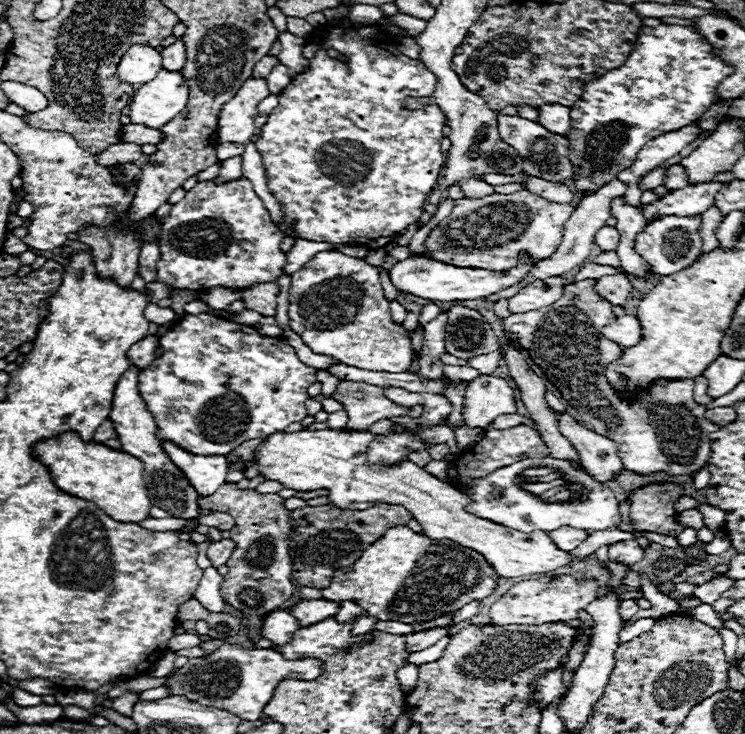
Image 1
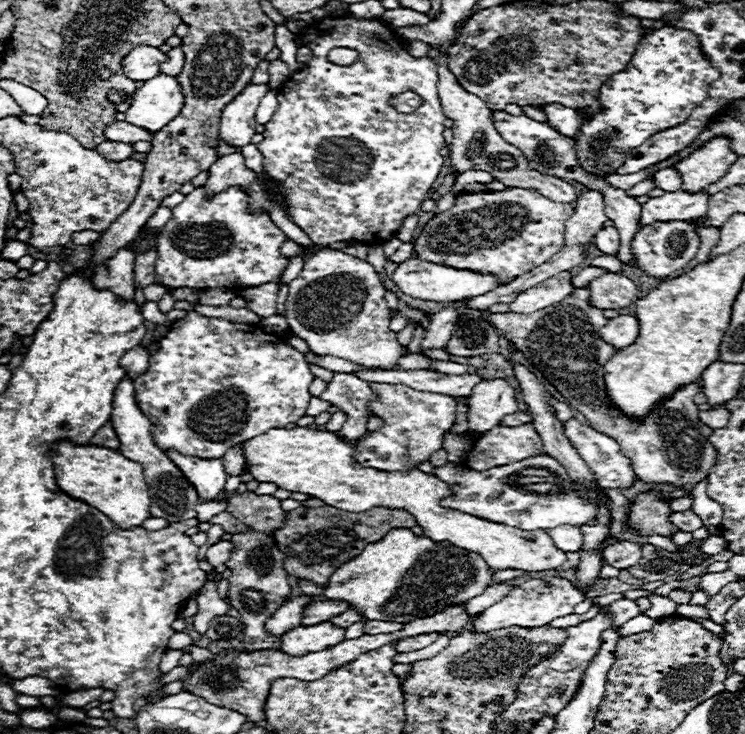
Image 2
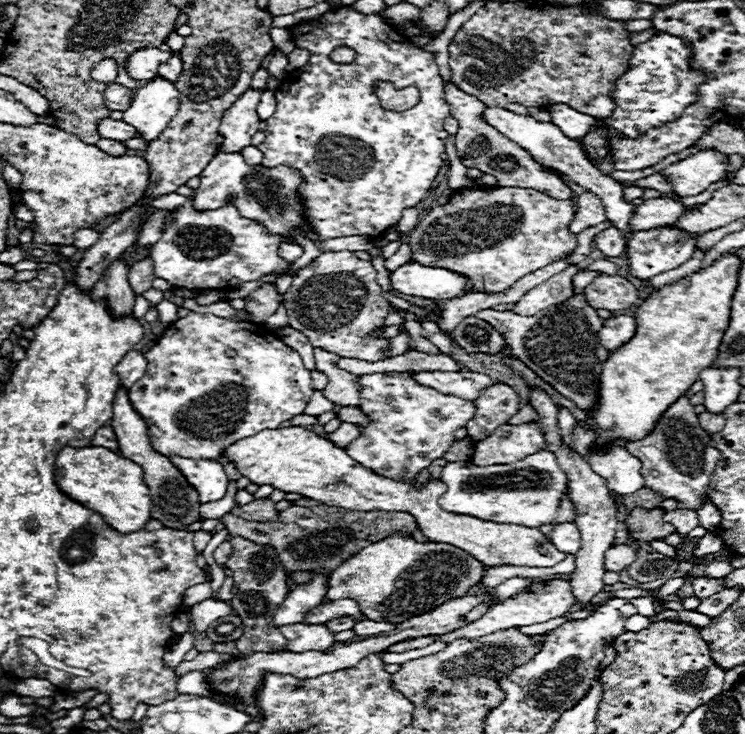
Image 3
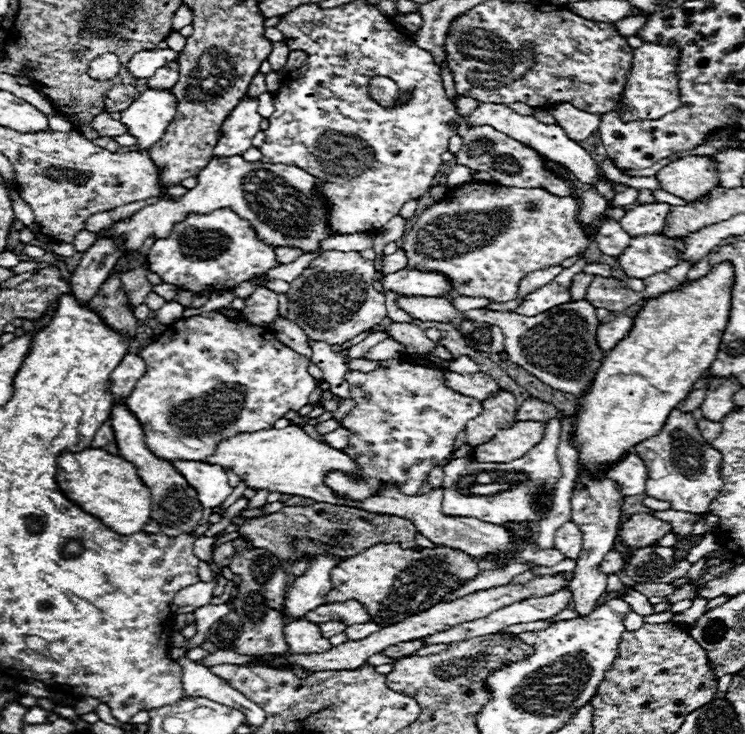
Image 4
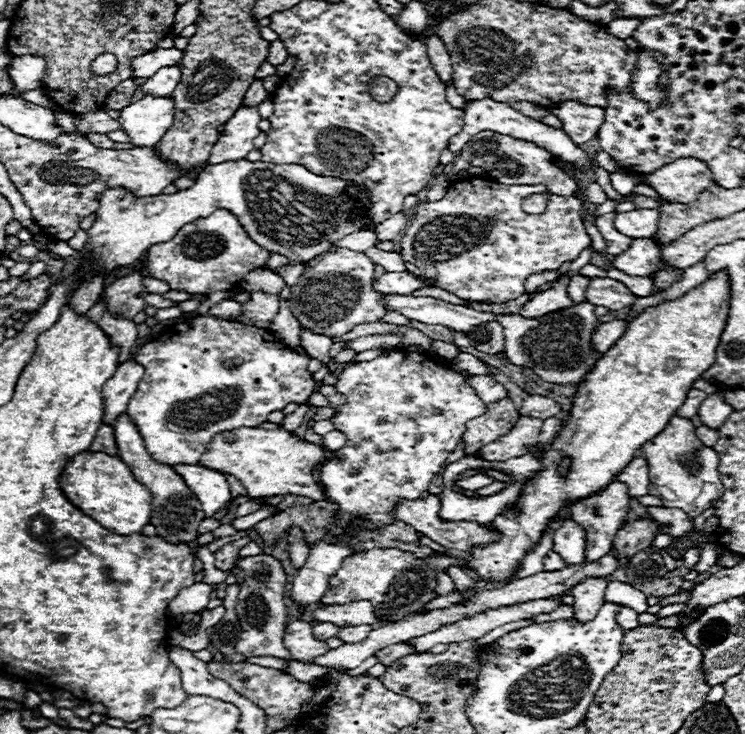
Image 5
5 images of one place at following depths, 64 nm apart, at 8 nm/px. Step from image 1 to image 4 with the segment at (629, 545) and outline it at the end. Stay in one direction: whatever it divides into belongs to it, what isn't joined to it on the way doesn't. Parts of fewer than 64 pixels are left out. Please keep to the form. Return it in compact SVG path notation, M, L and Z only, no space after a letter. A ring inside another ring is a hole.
M610 550L610 552L604 556L604 562L600 564L600 572L602 572L602 574L616 574L616 572L622 570L624 562L626 562L626 560L622 558L620 552Z

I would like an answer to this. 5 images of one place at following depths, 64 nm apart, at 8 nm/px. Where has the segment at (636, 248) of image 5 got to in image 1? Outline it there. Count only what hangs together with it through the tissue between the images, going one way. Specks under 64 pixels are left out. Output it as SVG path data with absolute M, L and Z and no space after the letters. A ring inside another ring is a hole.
M690 216L690 218L660 218L656 222L650 222L638 236L636 236L636 252L656 270L658 276L670 276L676 274L684 268L688 268L698 256L702 248L702 238L698 234L700 226L700 216Z

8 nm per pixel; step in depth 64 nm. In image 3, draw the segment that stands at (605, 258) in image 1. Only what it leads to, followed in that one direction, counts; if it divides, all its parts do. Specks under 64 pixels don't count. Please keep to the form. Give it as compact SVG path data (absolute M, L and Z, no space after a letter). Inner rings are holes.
M600 258L600 260L592 262L586 270L596 270L596 272L600 272L600 274L616 274L616 272L618 272L616 264L612 264L612 262L604 260L604 258Z

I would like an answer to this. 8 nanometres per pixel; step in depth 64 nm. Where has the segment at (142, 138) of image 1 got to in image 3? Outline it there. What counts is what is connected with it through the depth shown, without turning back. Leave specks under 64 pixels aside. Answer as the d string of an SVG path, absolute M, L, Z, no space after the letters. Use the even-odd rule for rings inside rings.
M102 118L98 122L98 132L100 132L102 138L112 138L112 140L118 140L118 142L138 136L138 132L132 126L128 126L122 120L112 120L112 118Z

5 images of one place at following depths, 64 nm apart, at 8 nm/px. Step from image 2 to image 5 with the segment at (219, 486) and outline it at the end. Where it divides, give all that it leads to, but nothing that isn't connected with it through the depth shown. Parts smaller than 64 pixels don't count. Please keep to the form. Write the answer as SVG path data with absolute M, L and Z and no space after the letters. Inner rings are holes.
M178 464L174 470L184 478L184 482L188 482L188 488L196 494L202 504L202 511L208 518L226 508L226 504L232 500L224 474L198 464Z

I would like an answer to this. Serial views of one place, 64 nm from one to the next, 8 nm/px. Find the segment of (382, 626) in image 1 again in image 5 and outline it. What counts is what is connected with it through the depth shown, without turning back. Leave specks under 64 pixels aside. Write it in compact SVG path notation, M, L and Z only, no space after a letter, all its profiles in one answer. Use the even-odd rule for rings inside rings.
M362 624L362 626L344 626L338 634L338 638L344 642L344 644L354 644L354 642L362 642L368 634L370 634L372 626L368 624Z

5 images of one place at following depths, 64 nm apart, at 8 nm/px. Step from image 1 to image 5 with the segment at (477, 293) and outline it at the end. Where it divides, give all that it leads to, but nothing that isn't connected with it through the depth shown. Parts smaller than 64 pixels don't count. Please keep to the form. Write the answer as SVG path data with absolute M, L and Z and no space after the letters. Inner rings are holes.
M384 272L374 280L374 290L380 294L412 294L420 286L430 286L430 282L422 282L410 272Z

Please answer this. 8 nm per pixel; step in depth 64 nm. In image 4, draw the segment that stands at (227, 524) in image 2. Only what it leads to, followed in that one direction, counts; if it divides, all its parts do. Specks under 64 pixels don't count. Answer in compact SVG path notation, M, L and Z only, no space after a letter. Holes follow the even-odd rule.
M316 502L312 506L284 506L280 512L250 520L248 524L240 522L240 518L232 520L234 524L240 524L240 534L254 542L258 548L272 550L278 558L284 558L288 562L296 560L302 554L308 554L310 558L322 552L334 552L342 558L356 556L364 552L370 546L376 544L400 544L406 548L416 548L416 526L398 516L384 516L384 514L372 514L358 508L346 508L346 506L328 506L326 502ZM292 538L296 538L296 544L292 546ZM298 550L298 554L296 554Z

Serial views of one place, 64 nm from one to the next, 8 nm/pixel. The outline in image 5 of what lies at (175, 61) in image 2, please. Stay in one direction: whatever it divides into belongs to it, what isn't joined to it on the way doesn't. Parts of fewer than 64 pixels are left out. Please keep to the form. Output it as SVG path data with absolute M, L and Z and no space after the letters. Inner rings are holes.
M168 66L164 70L158 70L152 78L148 78L140 86L140 90L144 94L152 94L152 96L164 98L164 94L172 96L172 92L178 86L178 82L180 82L180 68L178 66Z

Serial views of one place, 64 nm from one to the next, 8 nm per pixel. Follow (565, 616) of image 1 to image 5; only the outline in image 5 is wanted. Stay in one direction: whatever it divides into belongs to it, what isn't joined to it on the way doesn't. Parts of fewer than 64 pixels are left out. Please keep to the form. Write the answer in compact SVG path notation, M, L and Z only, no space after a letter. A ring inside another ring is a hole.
M544 598L544 600L530 600L524 604L504 606L504 608L496 608L496 610L486 610L482 614L474 614L472 618L464 618L454 624L444 624L434 632L428 632L420 638L408 640L408 644L414 648L414 652L420 654L420 652L428 652L432 646L436 646L440 642L452 644L452 642L476 640L476 638L482 638L484 634L488 634L490 630L504 626L508 622L516 622L516 620L530 618L534 614L550 612L558 604L560 604L560 598Z

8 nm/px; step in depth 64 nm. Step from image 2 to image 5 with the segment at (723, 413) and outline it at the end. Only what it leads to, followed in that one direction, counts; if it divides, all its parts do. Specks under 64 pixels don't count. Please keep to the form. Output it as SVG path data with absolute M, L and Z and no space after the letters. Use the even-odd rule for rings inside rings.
M706 426L696 428L696 436L700 438L700 442L704 442L704 446L714 446L716 440L720 438L718 430L712 430L712 428L706 428Z

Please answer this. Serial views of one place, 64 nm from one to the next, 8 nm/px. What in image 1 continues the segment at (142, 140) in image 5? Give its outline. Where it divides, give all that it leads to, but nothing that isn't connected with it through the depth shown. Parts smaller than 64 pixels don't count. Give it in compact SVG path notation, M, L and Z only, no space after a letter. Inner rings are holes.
M160 70L152 82L146 82L134 92L130 102L130 122L148 128L162 128L168 124L188 102L188 86L182 72Z

